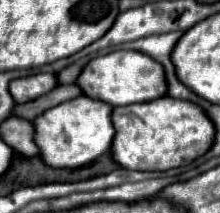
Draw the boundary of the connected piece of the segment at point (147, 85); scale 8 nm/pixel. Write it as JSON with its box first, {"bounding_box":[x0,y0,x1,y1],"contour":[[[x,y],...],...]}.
{"bounding_box":[76,51,168,105],"contour":[[[114,51],[104,57],[96,57],[84,67],[76,83],[84,89],[88,97],[106,101],[110,105],[146,103],[146,101],[166,95],[168,91],[164,67],[140,51]]]}

